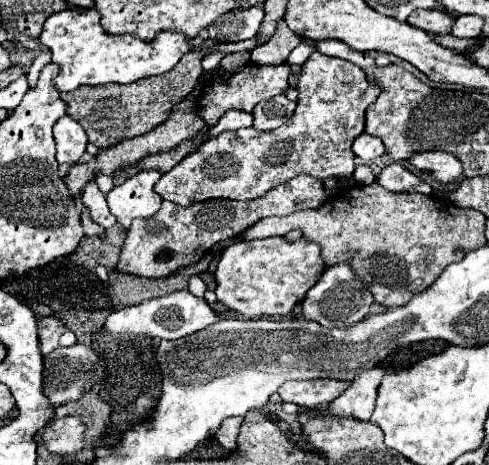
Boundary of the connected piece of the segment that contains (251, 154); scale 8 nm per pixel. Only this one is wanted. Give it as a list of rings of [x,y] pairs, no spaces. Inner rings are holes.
[[[319,51],[311,53],[311,57],[301,67],[299,79],[299,101],[293,117],[273,131],[257,131],[255,127],[225,131],[209,141],[205,141],[195,153],[187,155],[181,163],[177,163],[171,171],[163,173],[161,179],[155,183],[155,191],[161,199],[173,201],[177,205],[189,207],[197,201],[207,199],[237,199],[249,201],[265,195],[279,183],[287,183],[295,175],[311,175],[315,179],[329,179],[329,177],[351,177],[355,171],[355,155],[351,151],[351,143],[365,131],[365,109],[377,99],[379,87],[371,85],[365,77],[361,67],[353,65],[351,61],[327,57]]]

